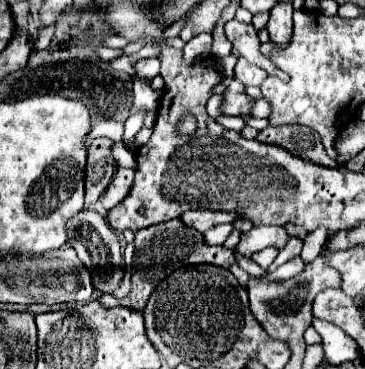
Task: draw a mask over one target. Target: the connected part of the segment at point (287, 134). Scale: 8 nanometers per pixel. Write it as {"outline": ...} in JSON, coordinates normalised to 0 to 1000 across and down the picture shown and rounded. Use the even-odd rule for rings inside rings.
{"outline":[[[737,339],[721,355],[710,355],[699,377],[715,388],[775,398],[781,409],[792,409],[808,425],[885,447],[885,453],[923,447],[918,431],[890,420],[874,366],[858,350],[830,344],[830,339],[764,339],[764,344]]]}

